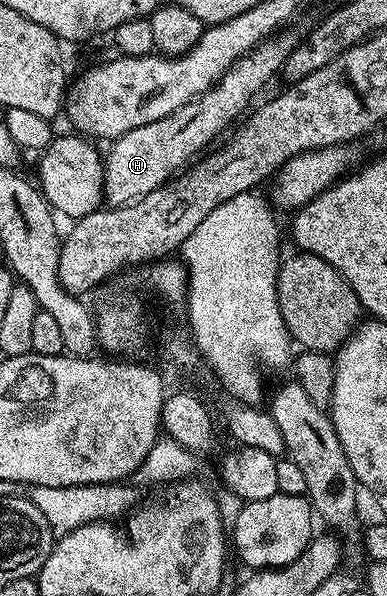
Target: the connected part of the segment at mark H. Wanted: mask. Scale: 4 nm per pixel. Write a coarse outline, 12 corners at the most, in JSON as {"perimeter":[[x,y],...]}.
{"perimeter":[[298,35],[265,39],[219,83],[111,140],[103,202],[187,168],[275,75]]}

